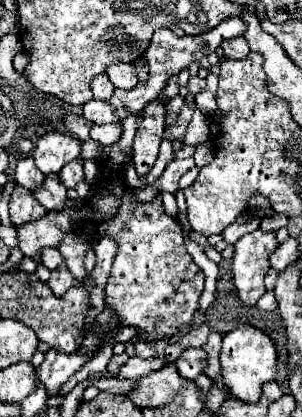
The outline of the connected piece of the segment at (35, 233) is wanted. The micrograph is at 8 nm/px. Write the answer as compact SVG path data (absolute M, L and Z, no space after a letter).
M117 142L113 146L101 146L101 156L97 160L101 176L91 200L81 204L79 210L73 200L67 200L63 212L47 212L41 220L19 226L19 248L39 264L41 250L57 248L65 232L71 230L85 232L93 244L105 236L115 240L117 254L105 288L105 300L115 310L121 326L133 326L139 330L141 338L157 340L177 334L181 326L193 320L193 314L199 308L205 276L185 248L179 220L165 214L161 196L141 202L137 200L135 190L125 182L125 170L131 160L133 150L123 152Z

